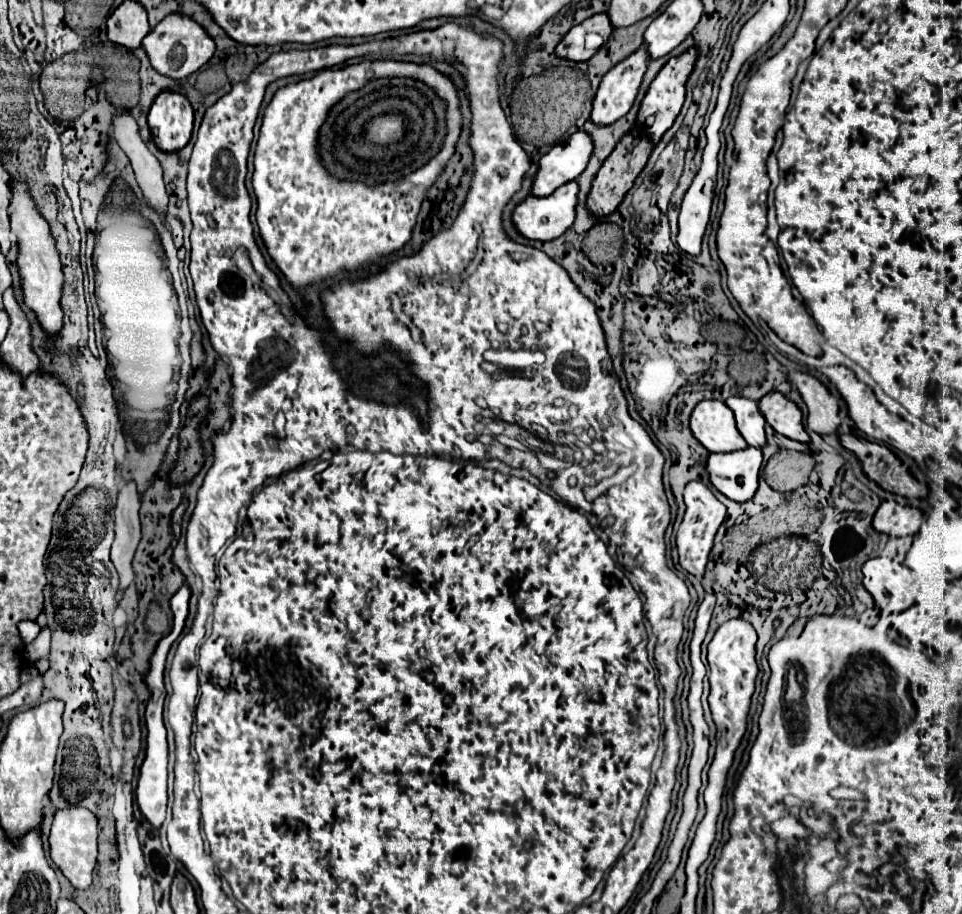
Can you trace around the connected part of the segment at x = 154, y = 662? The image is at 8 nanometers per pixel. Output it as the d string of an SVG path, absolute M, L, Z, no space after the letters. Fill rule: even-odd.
M181 586L175 596L169 600L169 606L173 610L173 630L159 640L159 644L155 646L155 652L149 660L149 670L145 674L145 684L151 692L149 700L147 700L147 710L145 710L145 724L147 724L147 748L145 748L145 760L139 768L139 784L137 784L137 804L141 814L151 822L151 826L161 828L165 816L167 816L167 730L163 724L163 706L165 706L165 684L163 684L163 670L165 670L165 660L169 654L171 644L179 638L179 634L183 632L185 626L185 618L187 618L187 602L189 602L189 588Z

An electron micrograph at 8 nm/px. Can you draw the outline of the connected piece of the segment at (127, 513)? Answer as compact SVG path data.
M127 480L117 494L115 504L115 542L111 548L111 560L121 576L121 592L135 580L131 560L141 540L139 526L139 494L135 480Z

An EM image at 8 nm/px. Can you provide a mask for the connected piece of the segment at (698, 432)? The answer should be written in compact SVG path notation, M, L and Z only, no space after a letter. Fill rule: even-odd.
M703 400L691 414L691 430L709 452L745 450L745 438L737 432L731 408L721 400Z

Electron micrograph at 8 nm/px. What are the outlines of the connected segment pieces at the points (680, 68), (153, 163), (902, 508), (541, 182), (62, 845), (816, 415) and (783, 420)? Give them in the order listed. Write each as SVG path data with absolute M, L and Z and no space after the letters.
M689 48L689 52L683 52L681 56L671 58L661 68L661 72L653 80L653 84L649 86L649 92L645 94L643 104L641 104L641 110L639 110L639 116L637 116L637 124L641 124L645 128L645 132L651 136L653 144L657 144L659 138L673 126L673 122L675 122L675 118L677 118L677 114L679 114L681 106L683 106L683 100L685 100L685 84L687 84L691 72L695 70L697 58L699 58L699 52L695 48Z
M121 112L113 116L113 136L121 150L131 160L133 172L137 176L137 182L145 194L145 200L161 214L165 216L167 210L167 194L163 184L163 174L157 158L149 152L147 144L141 138L139 124L133 118L131 112Z
M883 500L873 518L873 528L889 536L913 536L923 524L923 512L919 508L899 504L895 500Z
M579 130L565 142L553 146L541 160L533 184L533 196L549 196L559 186L581 176L593 156L593 138Z
M79 806L57 810L49 834L49 844L51 858L67 876L67 880L79 890L89 888L93 880L93 868L97 864L97 816L91 810Z
M791 370L789 380L797 386L809 408L809 428L817 434L835 434L839 428L839 402L829 388L807 372Z
M771 392L759 400L759 410L765 416L767 424L775 428L775 432L799 440L799 442L809 442L809 434L803 428L803 414L799 406L783 396L781 392Z

